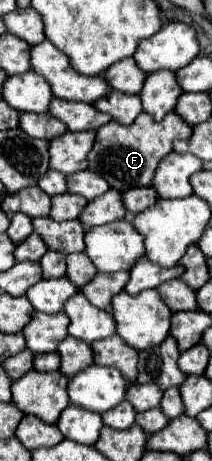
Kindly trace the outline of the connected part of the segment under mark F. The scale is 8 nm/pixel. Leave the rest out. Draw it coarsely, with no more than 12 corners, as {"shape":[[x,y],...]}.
{"shape":[[143,112],[97,130],[89,168],[121,192],[151,186],[173,140],[193,128]]}

